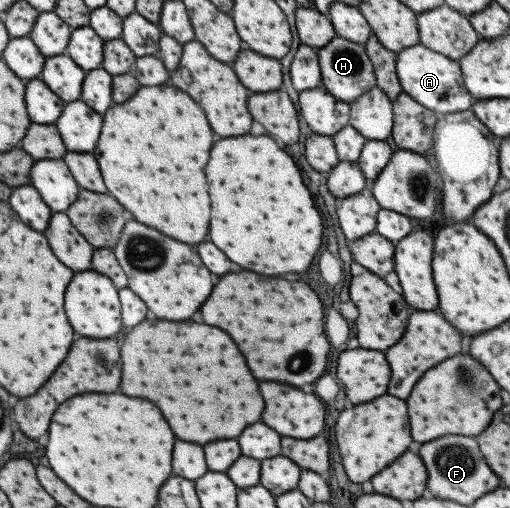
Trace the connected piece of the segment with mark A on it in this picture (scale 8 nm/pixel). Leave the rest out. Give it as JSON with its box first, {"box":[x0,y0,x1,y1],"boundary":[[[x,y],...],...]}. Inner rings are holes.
{"box":[395,43,474,116],"boundary":[[[419,43],[395,54],[395,75],[402,92],[437,116],[468,110],[474,101],[464,87],[457,61]]]}

